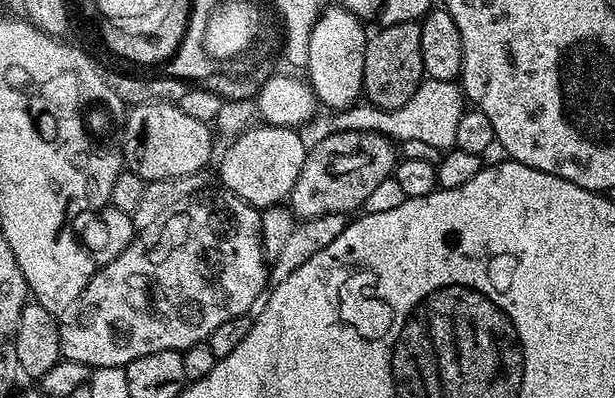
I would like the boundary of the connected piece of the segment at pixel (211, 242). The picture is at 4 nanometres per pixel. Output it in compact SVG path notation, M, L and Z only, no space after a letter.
M218 188L215 194L210 193L206 192L201 196L187 198L180 208L171 210L169 214L161 214L156 221L148 224L148 228L135 233L134 238L128 244L128 248L124 248L124 252L120 252L120 256L116 256L116 260L95 269L92 280L88 280L88 288L84 288L84 292L80 292L77 304L75 304L73 310L69 311L68 317L65 319L67 322L63 321L58 328L60 332L60 352L65 361L79 362L91 368L98 366L104 368L126 367L132 360L136 360L140 356L148 356L148 352L183 351L192 344L205 342L212 332L216 332L216 328L220 328L220 324L224 324L241 314L249 315L255 309L256 303L263 297L268 286L268 259L264 256L262 241L260 240L259 207L249 206L247 202L240 200L225 188Z

